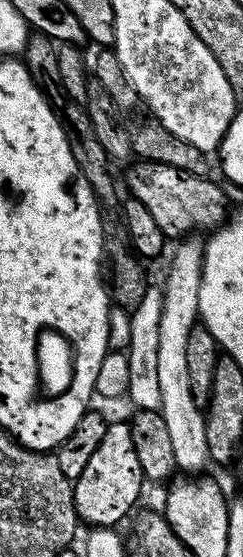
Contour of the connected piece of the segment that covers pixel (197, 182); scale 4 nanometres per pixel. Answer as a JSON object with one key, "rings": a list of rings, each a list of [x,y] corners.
{"rings":[[[159,161],[138,163],[126,175],[126,183],[130,186],[129,194],[138,199],[140,205],[148,209],[148,213],[152,213],[156,225],[160,225],[163,233],[174,241],[189,236],[186,235],[189,231],[213,232],[226,222],[226,195],[211,179]]]}

